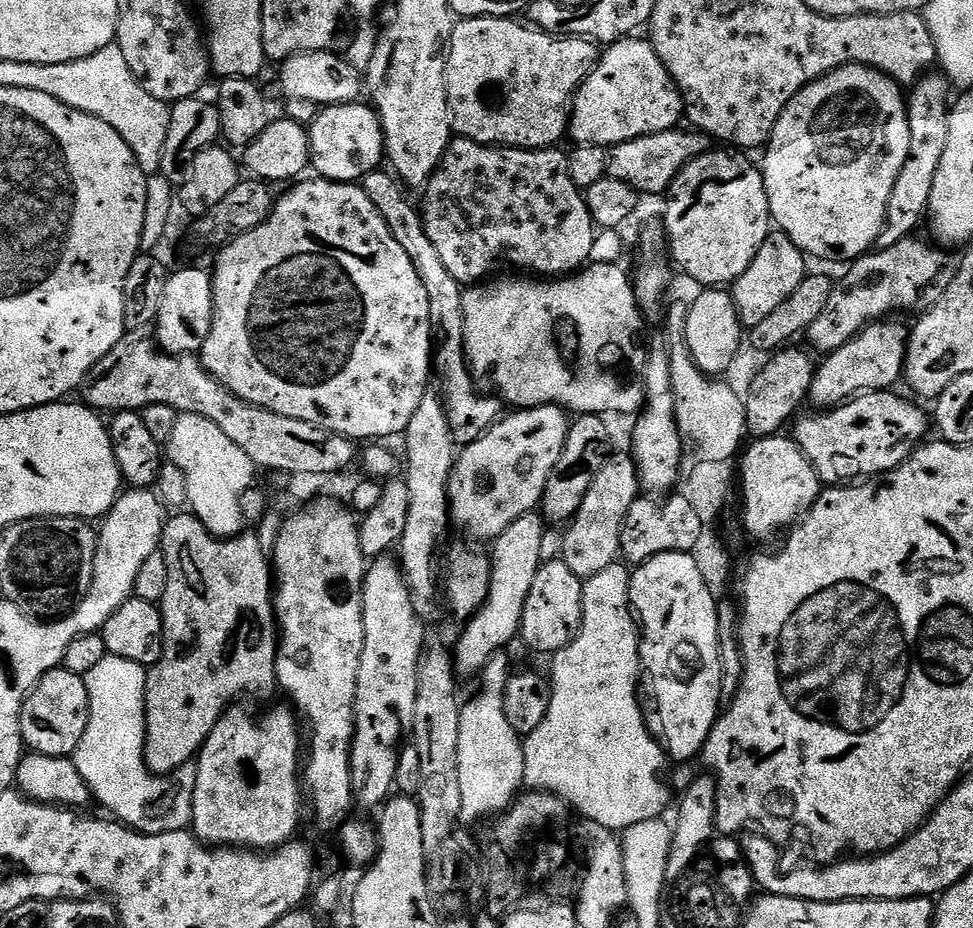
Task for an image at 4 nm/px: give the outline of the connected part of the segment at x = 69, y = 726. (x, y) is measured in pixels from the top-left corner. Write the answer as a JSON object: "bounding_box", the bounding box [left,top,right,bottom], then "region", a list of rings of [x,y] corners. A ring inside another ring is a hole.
{"bounding_box":[20,666,88,757],"region":[[[63,666],[52,668],[42,677],[31,692],[24,698],[24,705],[20,711],[20,737],[24,740],[25,749],[37,752],[43,756],[71,757],[76,751],[78,742],[82,742],[82,734],[86,730],[88,721],[88,695],[84,677],[70,674]]]}

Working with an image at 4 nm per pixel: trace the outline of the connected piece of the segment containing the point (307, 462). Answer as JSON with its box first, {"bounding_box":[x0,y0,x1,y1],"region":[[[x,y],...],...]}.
{"bounding_box":[78,327,358,478],"region":[[[151,327],[127,329],[118,346],[86,374],[78,396],[100,414],[139,412],[155,404],[170,406],[177,414],[198,414],[214,422],[234,446],[251,458],[257,469],[268,468],[269,473],[286,472],[292,478],[332,476],[350,467],[352,459],[355,461],[358,456],[357,445],[337,432],[327,432],[317,424],[286,418],[240,400],[204,369],[199,355],[170,356],[160,351]]]}

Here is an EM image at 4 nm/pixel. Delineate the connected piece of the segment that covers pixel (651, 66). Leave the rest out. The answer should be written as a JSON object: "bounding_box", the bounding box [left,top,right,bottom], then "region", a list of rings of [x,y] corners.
{"bounding_box":[570,38,684,148],"region":[[[629,38],[607,45],[601,51],[596,69],[580,83],[576,99],[570,113],[570,140],[573,145],[593,144],[603,148],[611,148],[614,144],[630,142],[634,138],[642,138],[646,134],[658,134],[677,127],[684,116],[684,100],[675,82],[670,78],[666,66],[662,66],[662,58],[652,49],[647,39]]]}

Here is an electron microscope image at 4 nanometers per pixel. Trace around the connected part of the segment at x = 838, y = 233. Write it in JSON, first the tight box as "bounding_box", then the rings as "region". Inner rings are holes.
{"bounding_box":[762,64,910,262],"region":[[[843,64],[841,68],[835,68],[833,72],[827,72],[822,78],[818,78],[813,84],[806,85],[790,101],[786,110],[782,110],[764,154],[764,164],[762,163],[764,185],[775,227],[785,232],[790,242],[794,242],[794,246],[798,246],[805,257],[817,256],[820,260],[845,260],[845,262],[859,260],[861,256],[868,255],[877,247],[886,222],[890,192],[894,190],[894,182],[898,182],[898,174],[902,174],[902,166],[906,166],[906,158],[910,154],[910,122],[905,89],[876,68],[867,68],[864,64]]]}

